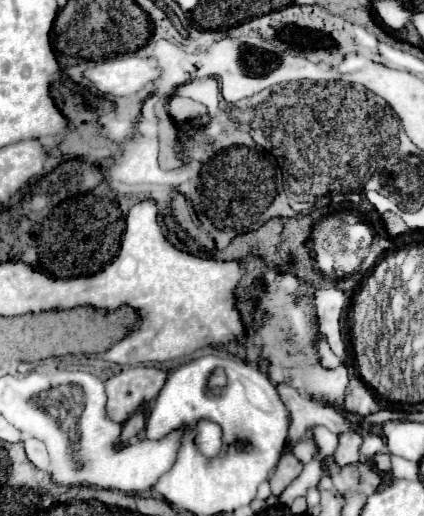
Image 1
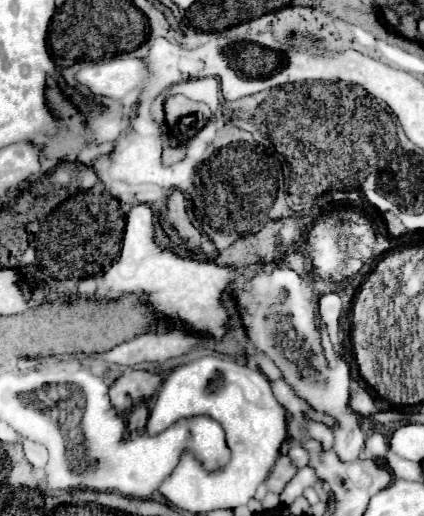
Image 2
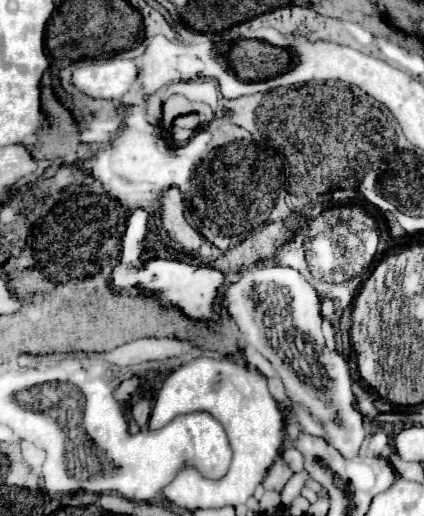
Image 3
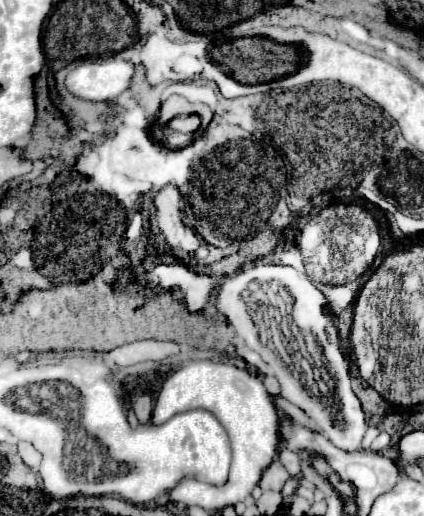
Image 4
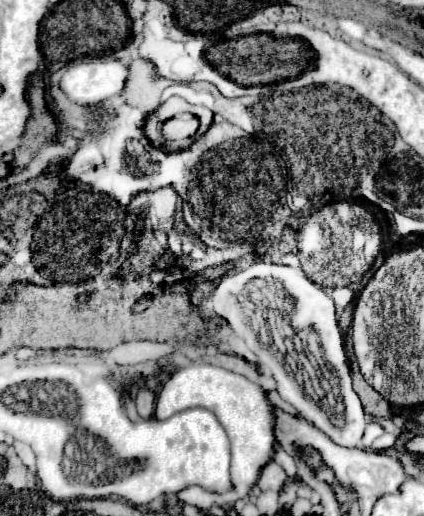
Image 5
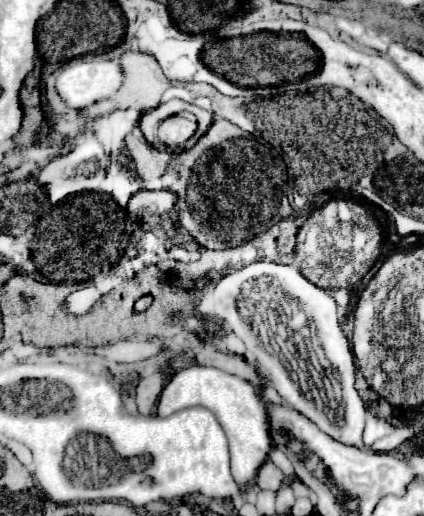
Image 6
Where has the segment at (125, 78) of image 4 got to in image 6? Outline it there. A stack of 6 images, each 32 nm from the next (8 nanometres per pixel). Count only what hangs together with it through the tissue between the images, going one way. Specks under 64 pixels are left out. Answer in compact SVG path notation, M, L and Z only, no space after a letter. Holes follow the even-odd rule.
M88 54L88 56L72 58L58 70L56 92L58 92L60 100L66 104L66 108L82 110L94 102L110 98L120 88L120 82L122 82L122 72L118 70L118 66L114 66L114 62L110 58Z

